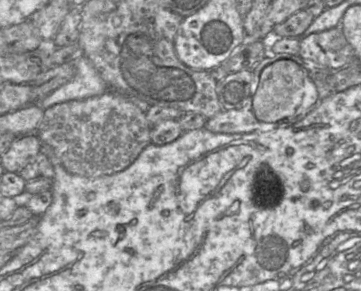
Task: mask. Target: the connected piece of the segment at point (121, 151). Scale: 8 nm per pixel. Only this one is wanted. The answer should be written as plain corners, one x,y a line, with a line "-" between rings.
108,90
99,96
67,101
45,109
36,133
42,144
45,143
52,148
67,172
81,177
97,178
115,174
130,166
151,144
152,127
148,123
145,112
136,104
124,95

